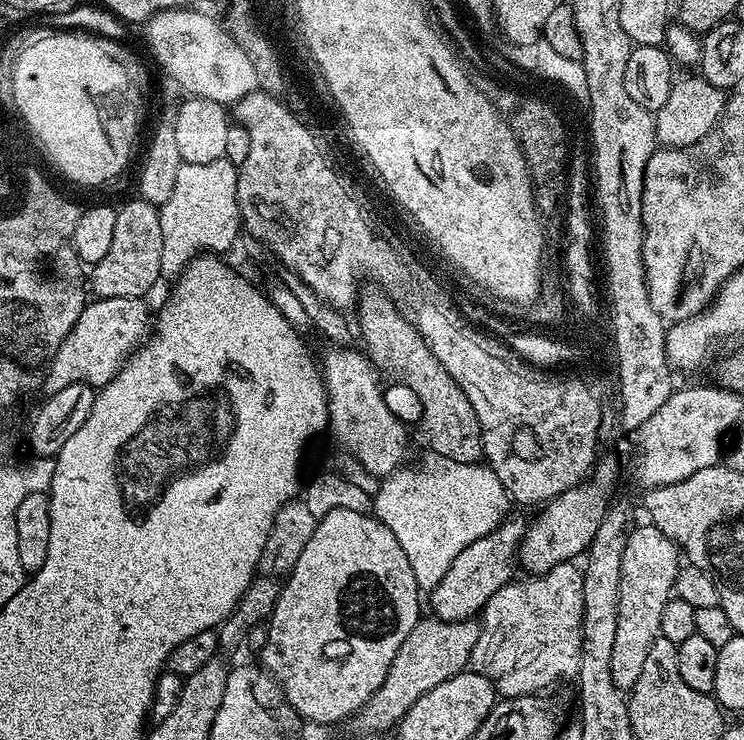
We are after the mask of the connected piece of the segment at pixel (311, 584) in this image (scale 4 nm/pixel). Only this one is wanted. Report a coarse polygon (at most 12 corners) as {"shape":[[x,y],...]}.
{"shape":[[317,519],[258,654],[305,721],[355,717],[421,620],[398,538]]}

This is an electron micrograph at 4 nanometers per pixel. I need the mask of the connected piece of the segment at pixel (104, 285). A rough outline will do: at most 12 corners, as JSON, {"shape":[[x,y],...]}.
{"shape":[[157,205],[116,208],[114,238],[91,265],[99,299],[147,297],[162,262]]}

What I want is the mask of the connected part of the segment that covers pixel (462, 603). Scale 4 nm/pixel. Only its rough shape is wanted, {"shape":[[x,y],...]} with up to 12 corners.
{"shape":[[525,521],[470,542],[431,589],[437,620],[471,620],[513,579]]}

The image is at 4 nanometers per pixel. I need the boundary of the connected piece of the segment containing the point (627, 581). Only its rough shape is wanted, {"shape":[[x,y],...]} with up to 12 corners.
{"shape":[[650,522],[624,551],[610,670],[630,690],[660,635],[682,553]]}

